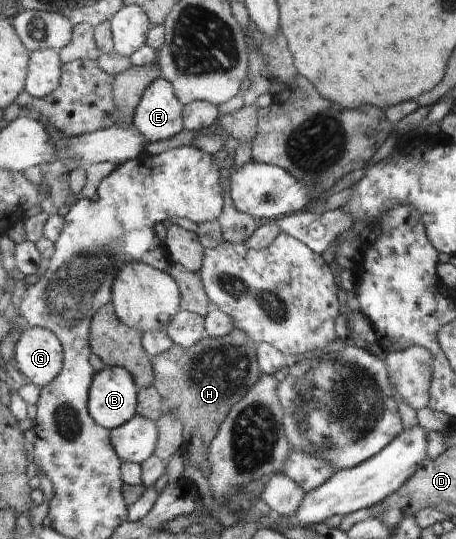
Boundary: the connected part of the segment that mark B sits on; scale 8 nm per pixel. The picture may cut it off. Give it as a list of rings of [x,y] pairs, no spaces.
[[[105,366],[104,369],[97,371],[96,379],[93,379],[93,399],[88,399],[88,411],[93,411],[93,419],[97,419],[101,427],[112,431],[123,426],[136,416],[138,405],[139,387],[127,369],[121,366]]]

